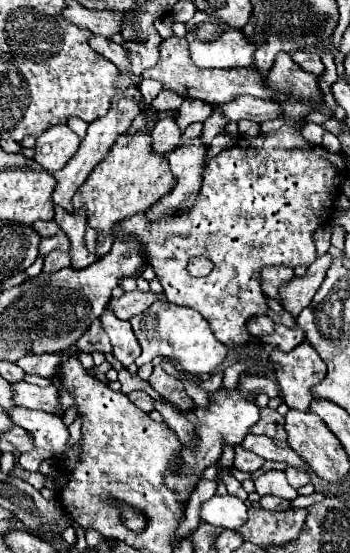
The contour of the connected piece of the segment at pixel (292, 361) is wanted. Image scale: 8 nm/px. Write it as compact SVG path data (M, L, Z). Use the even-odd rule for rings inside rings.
M303 341L303 345L289 353L277 349L271 359L283 367L283 371L275 373L283 401L291 409L307 411L309 403L313 401L313 387L321 383L327 373L327 365L319 353L307 341Z

